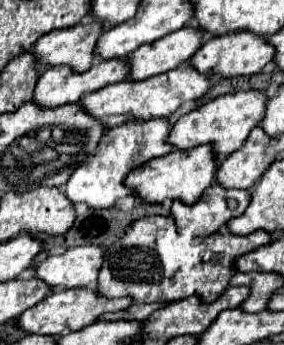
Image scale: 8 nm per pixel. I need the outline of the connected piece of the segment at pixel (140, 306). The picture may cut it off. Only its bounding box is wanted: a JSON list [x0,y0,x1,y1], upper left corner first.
[121,303,167,321]

